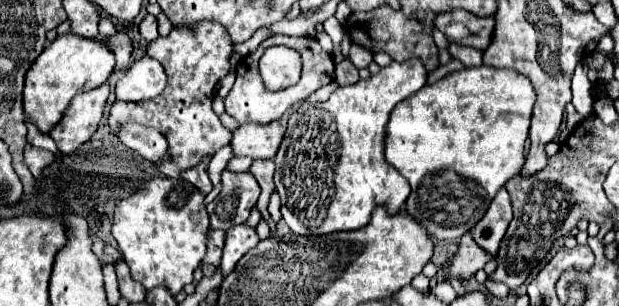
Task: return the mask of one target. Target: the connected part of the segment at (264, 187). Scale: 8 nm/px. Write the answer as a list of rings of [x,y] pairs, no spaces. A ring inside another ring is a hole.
[[[253,160],[253,164],[251,164],[251,172],[255,174],[255,178],[257,178],[259,186],[261,186],[261,196],[259,196],[257,208],[261,210],[263,218],[269,220],[271,230],[277,226],[277,224],[269,218],[269,212],[267,212],[267,204],[269,204],[271,192],[275,190],[275,186],[273,186],[273,170],[275,170],[275,162],[273,162],[273,160]]]

